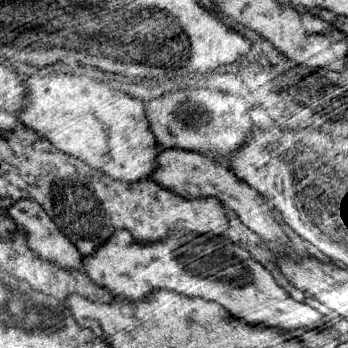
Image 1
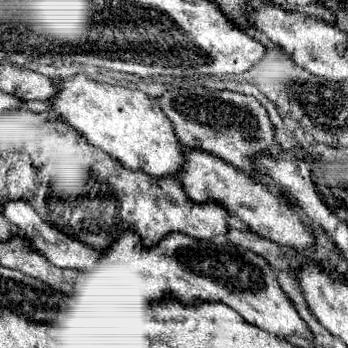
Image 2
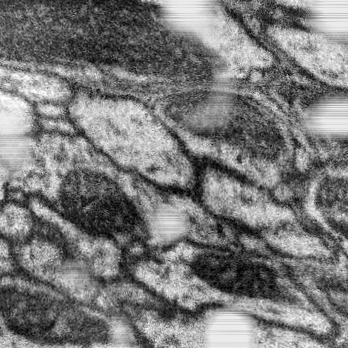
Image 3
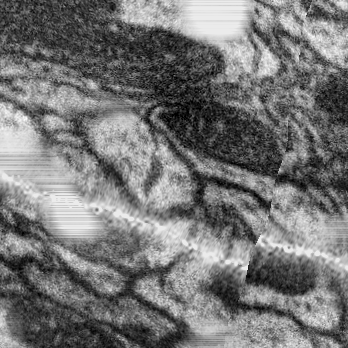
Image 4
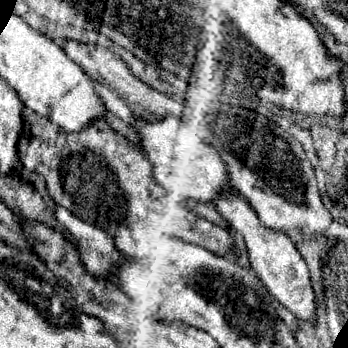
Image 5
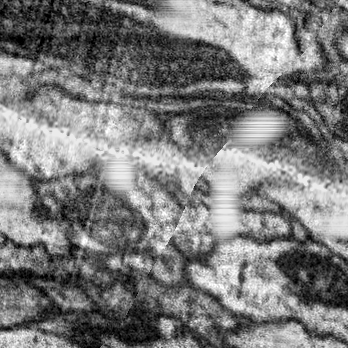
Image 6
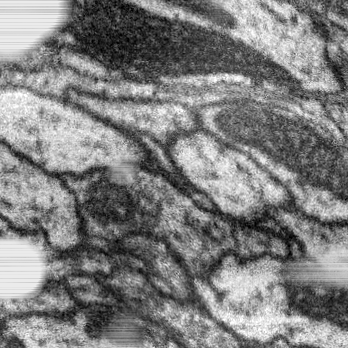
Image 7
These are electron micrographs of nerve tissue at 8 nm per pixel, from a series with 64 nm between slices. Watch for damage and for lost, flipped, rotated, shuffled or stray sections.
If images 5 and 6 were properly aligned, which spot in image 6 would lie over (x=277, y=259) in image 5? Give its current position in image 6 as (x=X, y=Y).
(x=321, y=215)

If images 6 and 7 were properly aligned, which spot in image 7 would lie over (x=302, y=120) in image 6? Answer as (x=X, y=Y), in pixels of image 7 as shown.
(x=311, y=131)

